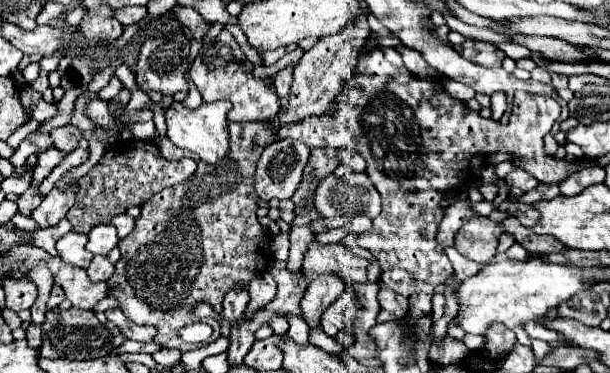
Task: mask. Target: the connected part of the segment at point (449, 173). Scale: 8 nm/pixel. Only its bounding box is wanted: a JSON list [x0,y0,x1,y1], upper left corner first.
[278,47,586,319]

